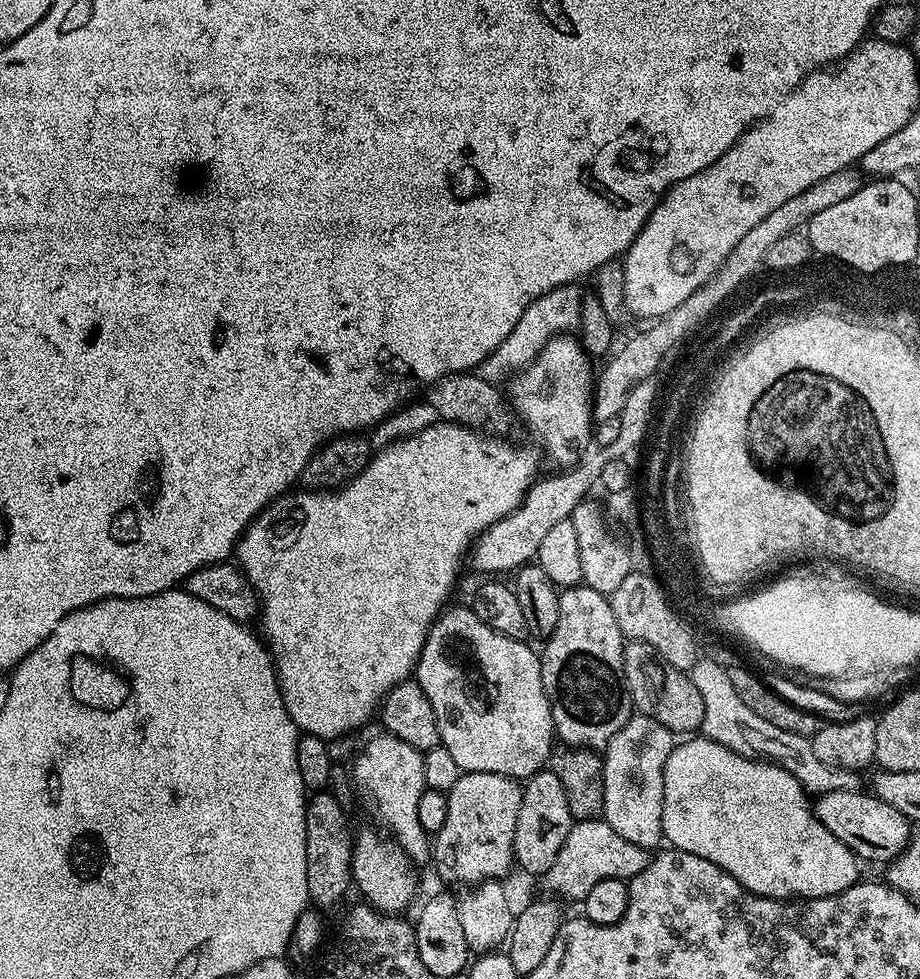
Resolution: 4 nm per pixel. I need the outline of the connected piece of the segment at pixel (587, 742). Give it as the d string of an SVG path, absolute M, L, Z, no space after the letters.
M587 586L566 588L560 592L558 626L543 645L540 669L542 686L552 711L552 727L555 735L565 740L565 745L581 750L603 750L634 715L632 699L624 681L625 643L618 622L614 622L612 601L605 593Z

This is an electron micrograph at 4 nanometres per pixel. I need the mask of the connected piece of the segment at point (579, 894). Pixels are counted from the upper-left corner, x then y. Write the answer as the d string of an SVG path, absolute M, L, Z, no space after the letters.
M602 818L577 820L573 823L570 834L566 834L566 842L562 850L558 850L554 866L550 866L550 870L544 873L542 883L550 891L557 892L552 894L561 901L583 902L586 894L590 894L590 889L606 878L633 880L648 865L649 859L649 849L634 846L634 842L626 842L626 838L622 838L622 834L616 833L614 826L610 826Z

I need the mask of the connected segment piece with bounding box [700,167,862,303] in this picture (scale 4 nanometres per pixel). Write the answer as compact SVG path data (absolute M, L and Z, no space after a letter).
M855 167L843 168L830 174L830 178L822 178L822 182L814 182L814 186L802 190L802 194L794 194L794 198L790 198L790 202L782 202L782 206L778 206L778 210L766 214L766 218L762 218L762 222L758 222L758 226L754 226L744 235L742 242L738 242L738 246L734 246L734 250L724 260L723 266L718 269L716 275L707 284L702 285L700 291L705 299L713 303L720 303L722 298L730 296L731 290L734 286L738 286L738 282L748 279L748 272L752 271L753 265L762 262L770 250L770 246L775 246L780 239L786 238L786 234L801 231L811 222L814 214L818 214L818 210L827 210L837 202L850 198L850 194L859 190L861 183L861 173Z

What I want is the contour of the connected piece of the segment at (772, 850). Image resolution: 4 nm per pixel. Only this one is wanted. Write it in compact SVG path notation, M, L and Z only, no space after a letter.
M688 738L685 740L688 740L685 744L677 743L673 747L670 758L666 758L666 766L664 767L662 830L664 831L663 839L668 840L667 843L671 847L682 850L686 854L698 854L698 858L706 858L706 862L714 862L714 866L726 870L726 874L730 874L730 878L737 880L746 891L753 892L755 896L765 896L771 900L791 901L793 898L813 900L814 898L837 896L838 893L844 892L850 886L857 884L861 879L861 861L846 845L838 842L838 838L834 838L834 834L830 834L830 830L826 830L826 826L822 826L822 822L816 817L813 805L810 803L809 793L805 792L798 782L798 778L794 778L794 774L787 772L779 762L769 762L764 758L743 756L713 740L703 738Z

